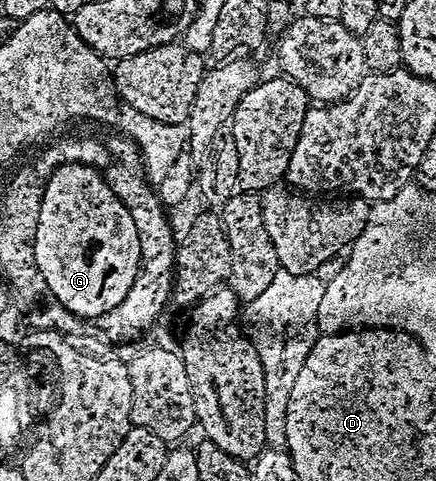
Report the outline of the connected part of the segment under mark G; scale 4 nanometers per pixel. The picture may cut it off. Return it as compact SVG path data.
M80 163L61 165L47 179L37 217L34 249L35 267L46 290L51 290L50 298L65 310L90 321L98 320L98 315L99 318L106 316L113 305L118 305L125 293L129 293L129 285L133 285L133 277L139 272L141 241L137 241L137 229L133 226L133 217L129 217L129 209L125 209L96 168Z

